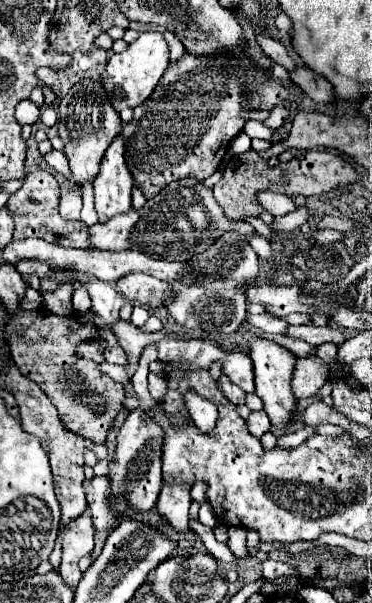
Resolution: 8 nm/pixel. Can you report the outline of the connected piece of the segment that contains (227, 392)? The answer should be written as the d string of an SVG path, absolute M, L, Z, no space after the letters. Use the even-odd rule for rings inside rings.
M225 375L219 377L217 385L219 385L219 389L223 391L223 395L225 395L231 403L235 403L235 405L243 405L243 403L245 403L245 391L239 389L235 383L231 383Z

